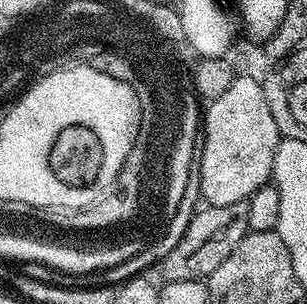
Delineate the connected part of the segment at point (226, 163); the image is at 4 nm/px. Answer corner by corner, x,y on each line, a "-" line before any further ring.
241,75
233,76
230,87
226,87
223,95
218,95
208,106
202,117
202,147
199,157
202,159
202,191
201,198
207,204
226,207
226,203
247,201
254,191
263,185
269,184
273,176
275,151
279,147
281,135
274,118
270,115
270,108
266,103
266,96
260,86
259,80

